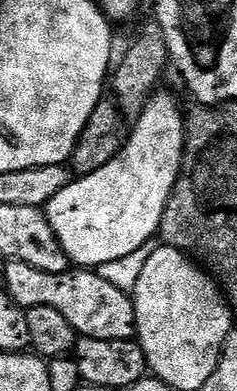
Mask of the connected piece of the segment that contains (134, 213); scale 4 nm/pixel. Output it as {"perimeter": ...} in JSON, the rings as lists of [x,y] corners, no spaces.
{"perimeter":[[[162,94],[150,96],[142,115],[133,124],[134,132],[131,135],[129,132],[121,153],[115,159],[108,161],[104,169],[96,169],[96,173],[71,181],[67,187],[60,189],[60,193],[56,193],[56,197],[52,197],[52,201],[46,203],[44,210],[48,221],[71,264],[82,269],[96,269],[108,261],[128,257],[128,253],[140,249],[140,245],[151,242],[158,235],[158,226],[164,217],[168,197],[172,197],[172,189],[182,168],[182,154],[186,144],[183,108],[178,108],[172,96]]]}

